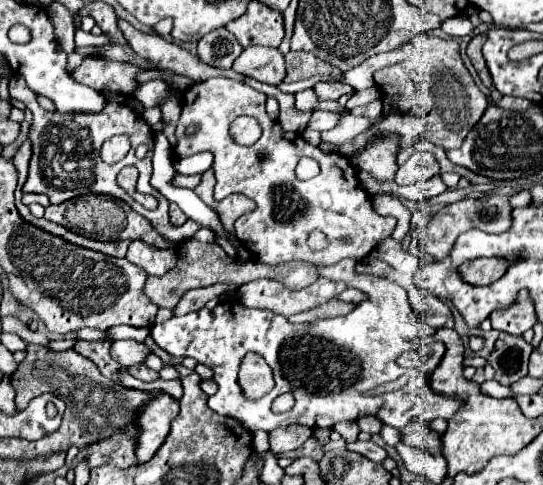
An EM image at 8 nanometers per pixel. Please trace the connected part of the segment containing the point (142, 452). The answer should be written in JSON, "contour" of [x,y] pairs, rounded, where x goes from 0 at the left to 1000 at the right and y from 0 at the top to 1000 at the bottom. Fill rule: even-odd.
{"contour":[[[298,812],[273,829],[273,845],[258,854],[258,920],[250,928],[254,953],[265,957],[306,911],[317,866],[328,858],[331,833],[324,821]]]}

